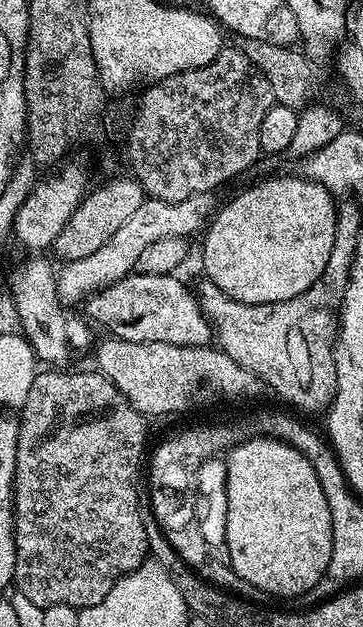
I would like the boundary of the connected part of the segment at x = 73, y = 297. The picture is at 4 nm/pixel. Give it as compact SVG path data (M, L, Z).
M211 194L195 195L186 201L145 198L142 206L130 216L130 221L126 221L126 225L122 225L122 229L118 229L118 233L114 233L106 245L102 245L102 249L90 253L90 257L67 261L63 264L64 268L59 268L56 284L61 303L83 304L104 287L114 285L119 279L131 275L136 270L138 257L153 241L162 241L162 237L192 237L196 230L199 232L209 222L214 211L212 198Z

